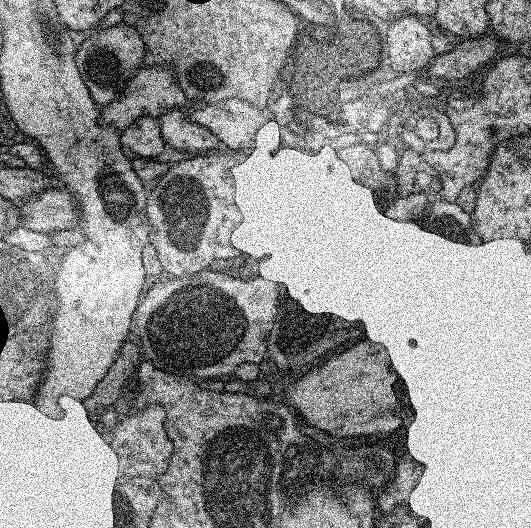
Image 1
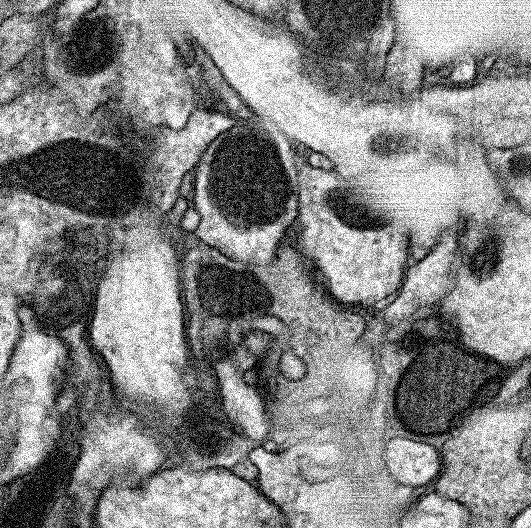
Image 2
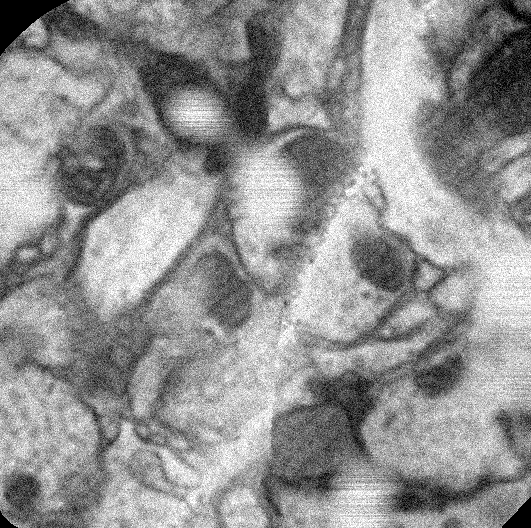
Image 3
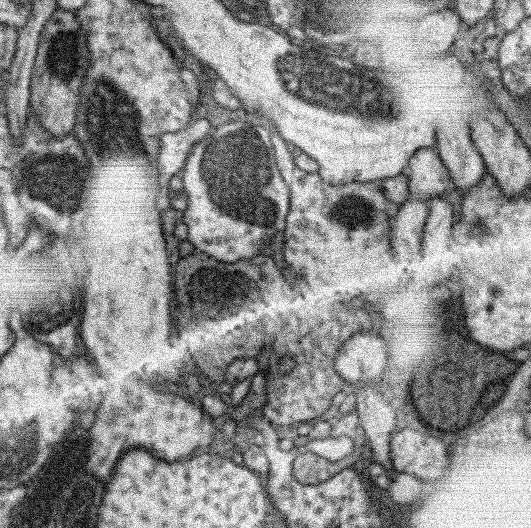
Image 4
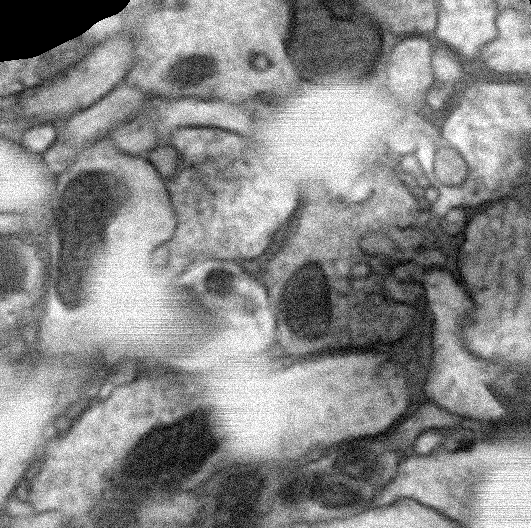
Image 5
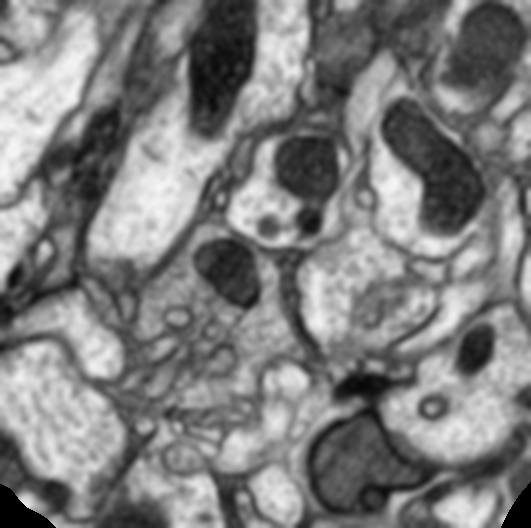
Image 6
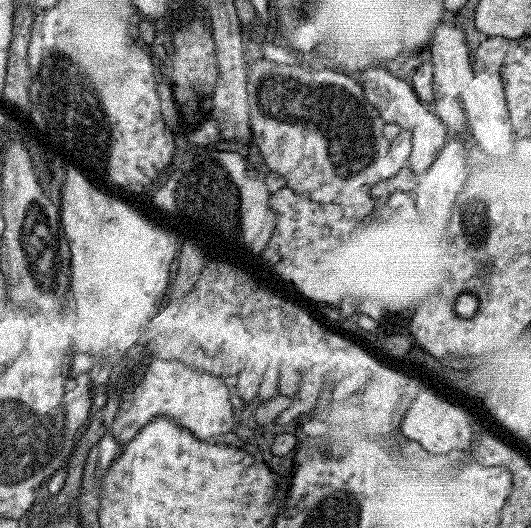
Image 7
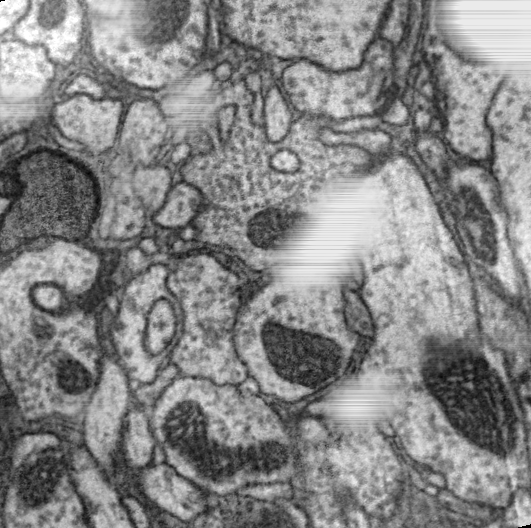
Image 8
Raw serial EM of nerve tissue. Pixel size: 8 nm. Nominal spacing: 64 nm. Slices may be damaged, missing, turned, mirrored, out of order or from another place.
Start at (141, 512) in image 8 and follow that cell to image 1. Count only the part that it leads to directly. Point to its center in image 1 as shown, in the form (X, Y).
(29, 152)

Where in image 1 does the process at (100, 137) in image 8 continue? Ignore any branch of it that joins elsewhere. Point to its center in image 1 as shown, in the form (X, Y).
(410, 47)

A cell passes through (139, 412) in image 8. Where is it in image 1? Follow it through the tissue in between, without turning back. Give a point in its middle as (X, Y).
(145, 137)

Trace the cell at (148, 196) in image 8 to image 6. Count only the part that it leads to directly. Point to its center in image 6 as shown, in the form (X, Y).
(276, 418)

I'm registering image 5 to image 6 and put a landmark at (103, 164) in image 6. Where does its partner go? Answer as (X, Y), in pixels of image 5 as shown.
(322, 465)

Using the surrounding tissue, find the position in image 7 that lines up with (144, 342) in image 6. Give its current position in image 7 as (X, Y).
(240, 368)

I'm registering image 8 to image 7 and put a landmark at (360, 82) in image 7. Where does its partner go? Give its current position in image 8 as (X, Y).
(198, 495)

